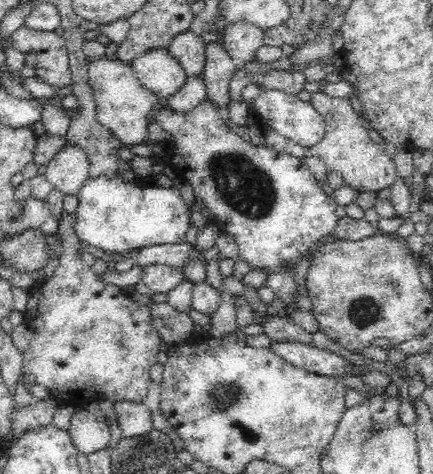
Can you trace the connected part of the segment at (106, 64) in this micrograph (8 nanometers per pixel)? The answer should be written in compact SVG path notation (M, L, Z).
M101 57L101 60L89 62L88 80L93 90L98 123L109 129L127 147L145 142L150 122L148 116L155 112L159 97L140 84L131 65Z

